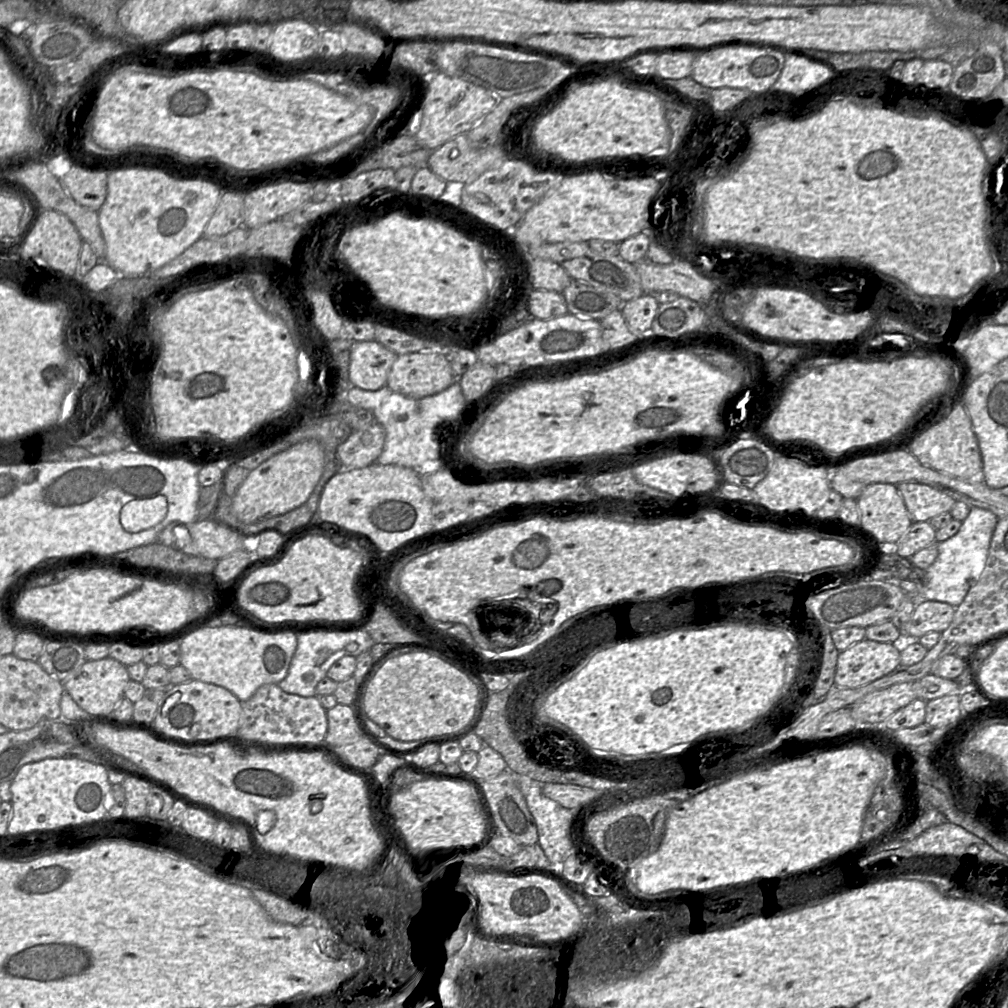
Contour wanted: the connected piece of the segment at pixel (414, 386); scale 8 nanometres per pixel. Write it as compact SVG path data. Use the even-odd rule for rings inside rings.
M415 352L398 355L389 371L386 386L396 393L421 399L442 392L454 382L446 356Z

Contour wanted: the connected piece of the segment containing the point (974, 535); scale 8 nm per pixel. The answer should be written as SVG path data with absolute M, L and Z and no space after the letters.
M971 507L959 531L949 539L937 543L938 556L925 570L925 585L917 586L915 606L918 602L938 601L958 607L978 582L988 558L990 543L998 517L989 510Z

